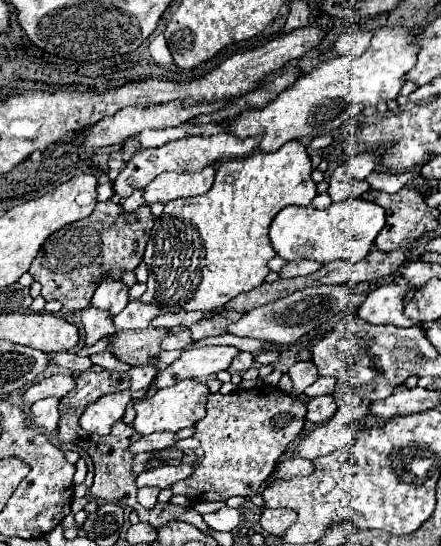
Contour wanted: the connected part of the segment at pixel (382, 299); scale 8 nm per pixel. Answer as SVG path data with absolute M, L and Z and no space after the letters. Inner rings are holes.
M388 283L388 285L374 289L362 303L358 317L374 325L394 323L400 327L422 327L422 323L408 319L404 315L404 293L406 291L408 291L408 285L398 285L398 283Z

